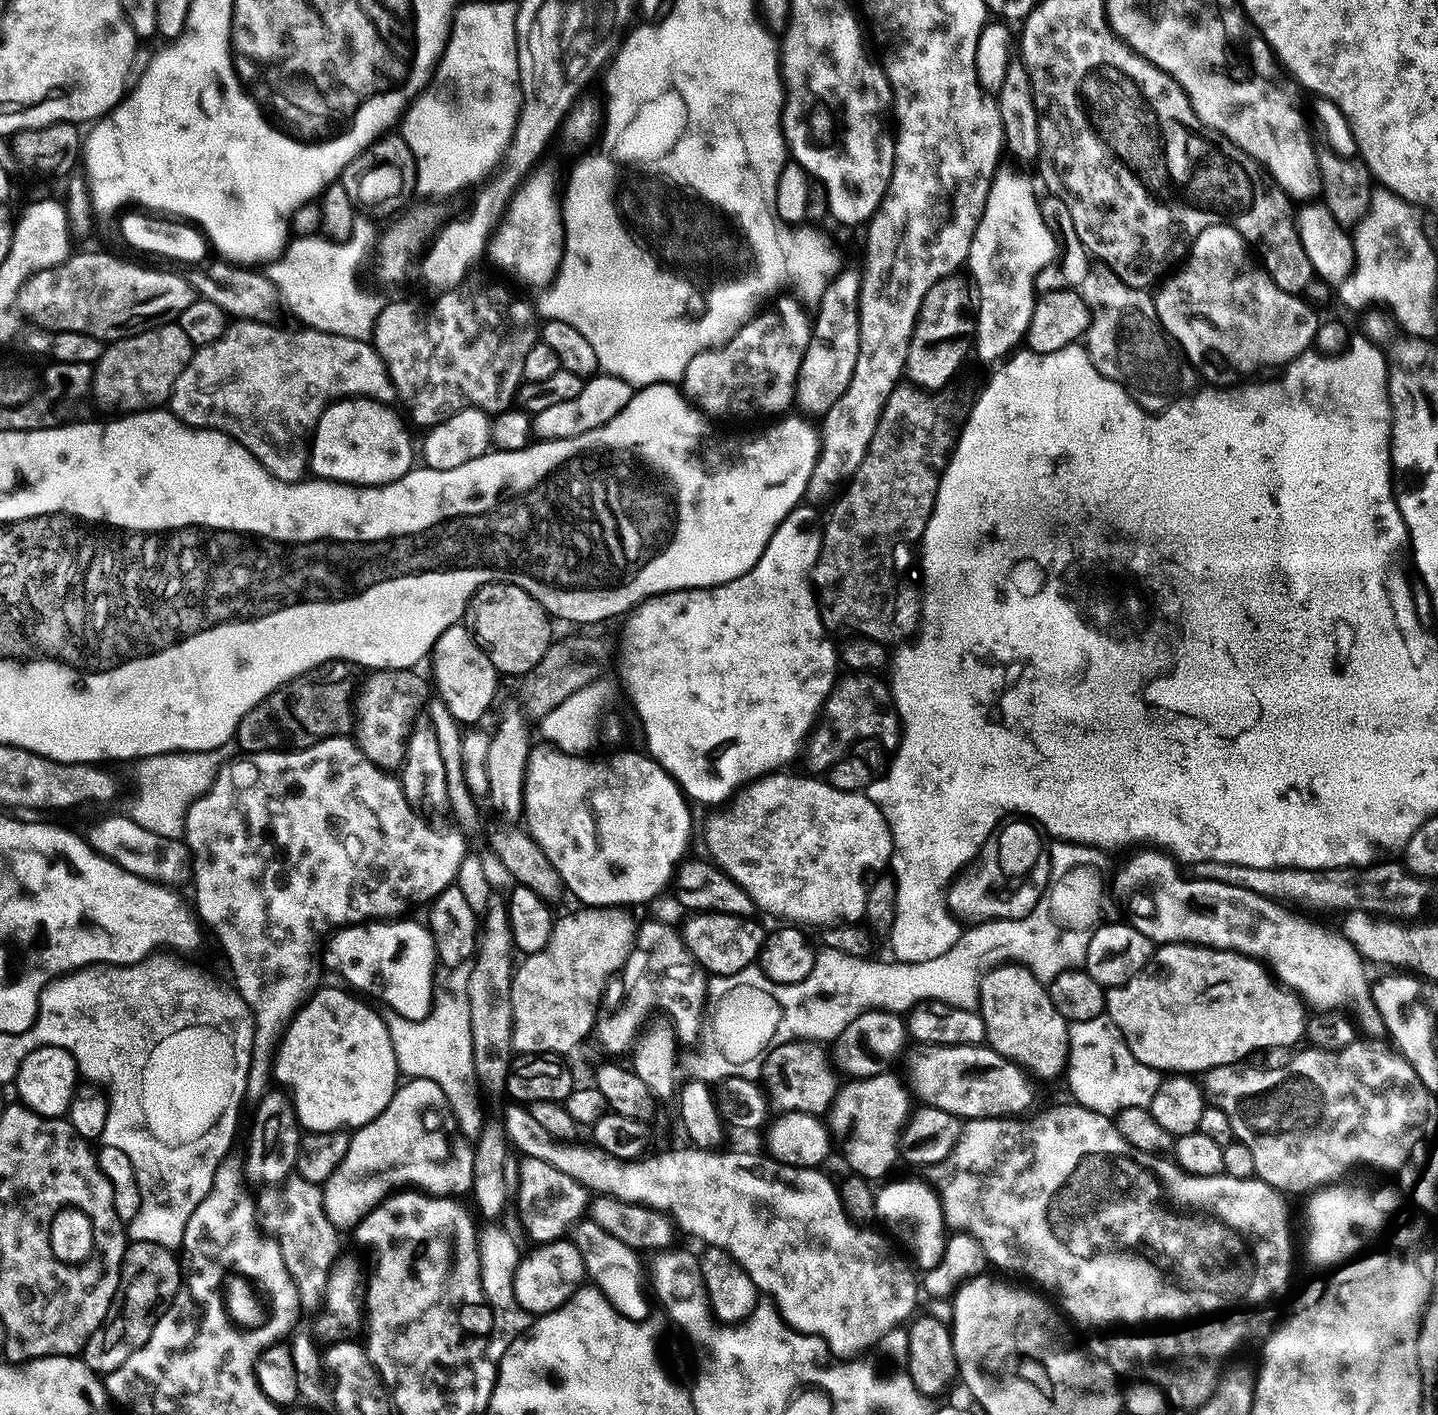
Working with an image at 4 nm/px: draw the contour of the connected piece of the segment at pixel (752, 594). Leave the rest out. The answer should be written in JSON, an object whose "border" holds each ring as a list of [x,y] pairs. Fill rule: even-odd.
{"border":[[[797,506],[777,526],[766,550],[758,558],[756,565],[746,574],[725,584],[715,584],[713,588],[679,588],[676,591],[647,597],[636,604],[623,621],[625,622],[624,633],[620,636],[620,680],[628,691],[628,700],[632,703],[641,726],[644,727],[644,740],[648,743],[647,755],[672,775],[673,780],[679,784],[681,792],[689,801],[716,804],[712,806],[721,805],[744,785],[779,769],[776,768],[779,764],[786,763],[795,751],[796,753],[799,751],[812,725],[817,723],[823,704],[838,679],[838,671],[836,672],[838,648],[835,643],[832,645],[828,641],[829,633],[824,623],[820,621],[820,607],[816,605],[815,595],[810,591],[812,568],[816,564],[824,537],[822,516],[819,516],[814,509],[804,507]]]}

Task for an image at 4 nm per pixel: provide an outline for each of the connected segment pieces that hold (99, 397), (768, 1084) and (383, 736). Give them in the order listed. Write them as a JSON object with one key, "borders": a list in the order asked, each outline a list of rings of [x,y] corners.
{"borders":[[[[178,322],[162,324],[144,331],[125,340],[113,340],[105,347],[104,353],[96,361],[92,370],[92,387],[90,396],[97,400],[104,408],[109,408],[112,414],[131,414],[138,411],[147,411],[171,397],[174,382],[188,364],[194,346],[183,333]]],[[[791,1040],[789,1044],[778,1044],[768,1051],[762,1069],[762,1087],[768,1097],[769,1105],[777,1113],[822,1114],[827,1111],[833,1097],[836,1096],[838,1076],[830,1067],[825,1049],[823,1052],[820,1048],[823,1047],[816,1042]]],[[[394,668],[391,670],[372,670],[367,673],[364,685],[359,685],[354,696],[354,739],[357,747],[370,762],[379,768],[396,770],[404,763],[408,749],[408,739],[416,720],[429,703],[430,684],[419,676],[419,671]]]]}

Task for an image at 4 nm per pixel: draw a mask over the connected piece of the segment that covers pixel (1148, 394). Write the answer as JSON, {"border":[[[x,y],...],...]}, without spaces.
{"border":[[[1096,266],[1086,274],[1078,291],[1088,307],[1086,347],[1092,365],[1135,394],[1136,403],[1145,412],[1163,410],[1197,387],[1196,369],[1166,335],[1156,317],[1155,299],[1145,289],[1130,286],[1110,269]]]}

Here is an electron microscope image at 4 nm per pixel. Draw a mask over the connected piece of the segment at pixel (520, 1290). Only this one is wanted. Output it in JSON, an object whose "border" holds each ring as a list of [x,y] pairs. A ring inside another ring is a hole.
{"border":[[[571,1239],[549,1240],[537,1243],[521,1255],[514,1274],[514,1294],[527,1312],[543,1314],[561,1308],[585,1280],[582,1254],[578,1254]]]}

